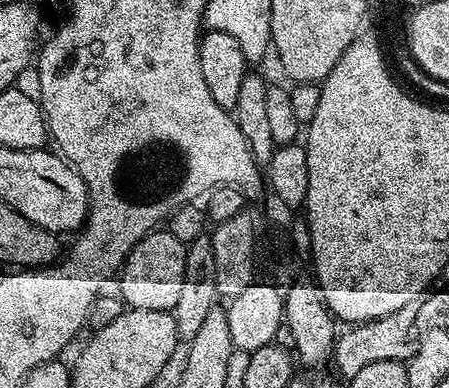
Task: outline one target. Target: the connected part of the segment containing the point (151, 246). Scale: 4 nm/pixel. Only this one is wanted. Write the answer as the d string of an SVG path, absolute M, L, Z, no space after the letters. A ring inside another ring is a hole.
M157 228L147 234L128 254L119 271L118 293L125 307L134 310L166 310L171 312L182 293L186 272L186 246L166 228Z

